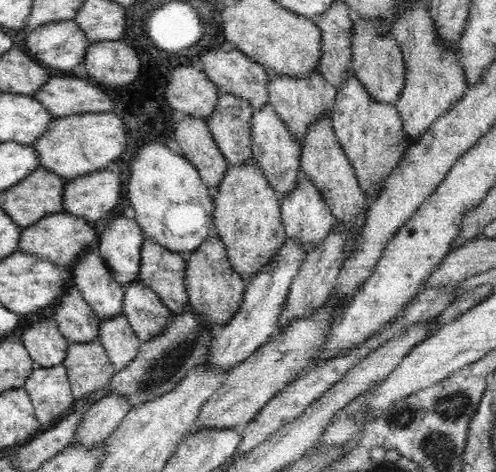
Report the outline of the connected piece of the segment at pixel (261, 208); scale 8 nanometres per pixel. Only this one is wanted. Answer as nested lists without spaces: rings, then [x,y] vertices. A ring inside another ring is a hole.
[[[250,159],[242,164],[229,163],[214,194],[214,230],[222,239],[234,270],[249,280],[272,260],[287,236],[280,213],[281,196],[271,188],[264,171]]]

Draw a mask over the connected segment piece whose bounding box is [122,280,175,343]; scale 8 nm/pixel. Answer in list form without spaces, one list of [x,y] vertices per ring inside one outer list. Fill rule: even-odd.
[[[134,281],[124,287],[122,313],[129,320],[138,339],[144,343],[152,336],[159,335],[175,313],[142,281]]]

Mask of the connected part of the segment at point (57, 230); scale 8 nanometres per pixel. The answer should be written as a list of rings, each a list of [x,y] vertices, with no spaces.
[[[65,211],[54,212],[50,216],[38,219],[34,224],[23,227],[20,231],[18,250],[49,260],[62,269],[71,270],[80,255],[83,255],[90,247],[96,247],[98,232],[98,229],[94,229],[83,218],[78,218]]]

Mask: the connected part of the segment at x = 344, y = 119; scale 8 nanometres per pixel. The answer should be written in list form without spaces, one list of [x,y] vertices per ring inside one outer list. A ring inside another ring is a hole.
[[[353,71],[342,88],[337,88],[334,110],[331,112],[336,139],[344,149],[346,157],[356,171],[360,188],[369,196],[368,203],[374,202],[385,185],[389,174],[399,165],[409,141],[403,130],[403,121],[396,106],[377,102],[357,80]]]

